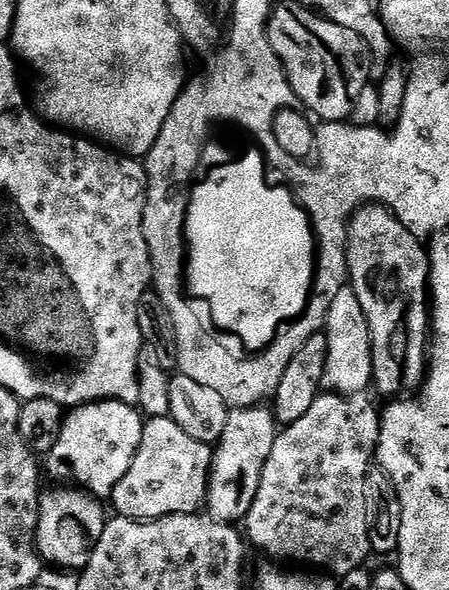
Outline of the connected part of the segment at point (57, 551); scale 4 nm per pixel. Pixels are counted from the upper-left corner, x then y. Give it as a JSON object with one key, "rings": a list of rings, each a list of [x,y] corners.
{"rings":[[[56,487],[56,490],[48,492],[45,490],[39,496],[35,546],[45,562],[75,569],[75,571],[81,571],[86,567],[88,557],[91,556],[92,549],[95,548],[96,541],[100,539],[108,522],[108,514],[106,515],[101,503],[103,502],[97,496],[74,487]]]}

